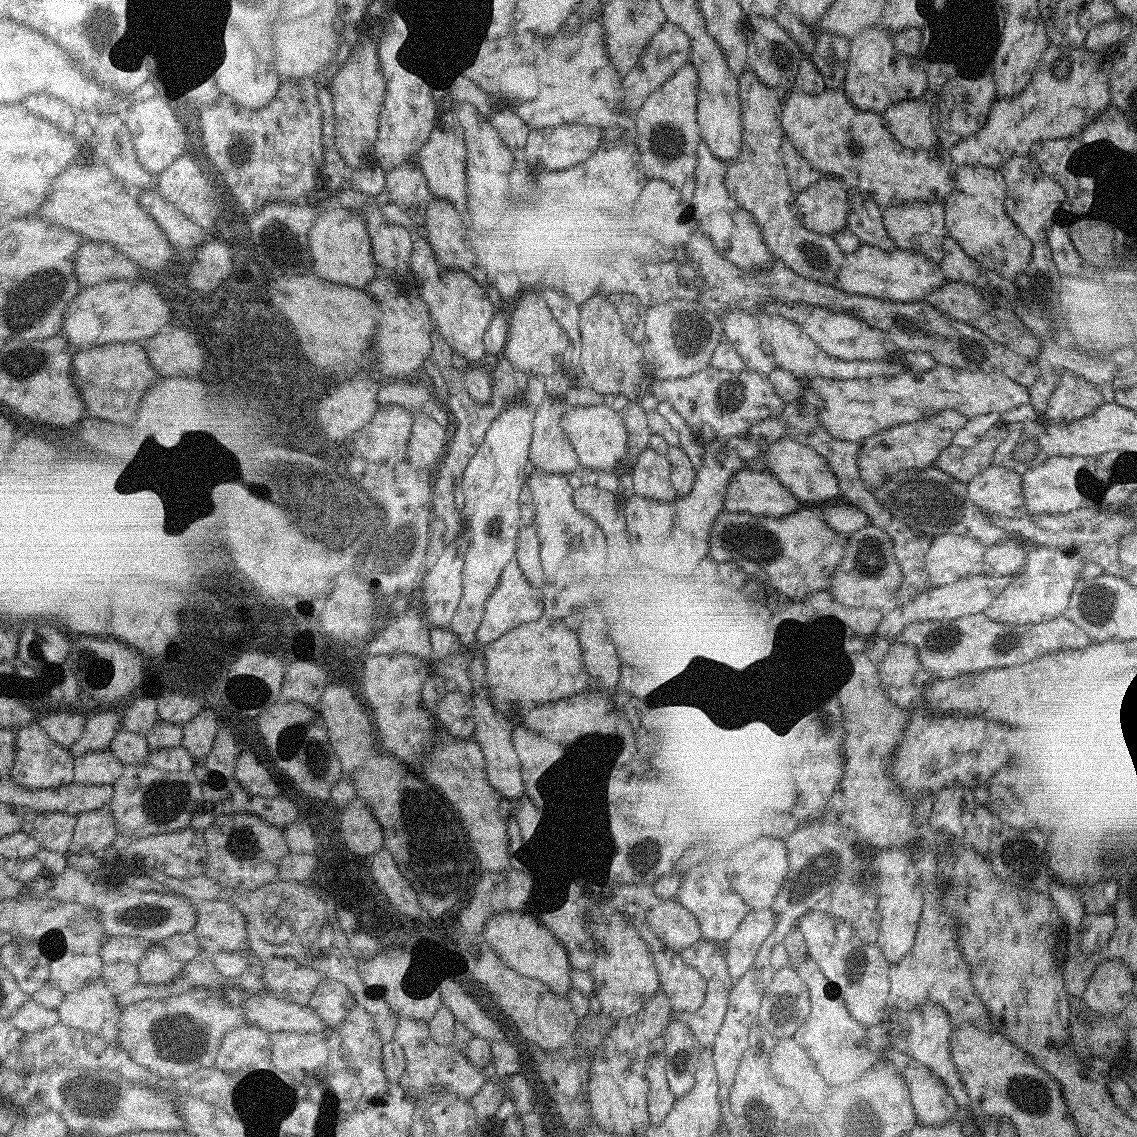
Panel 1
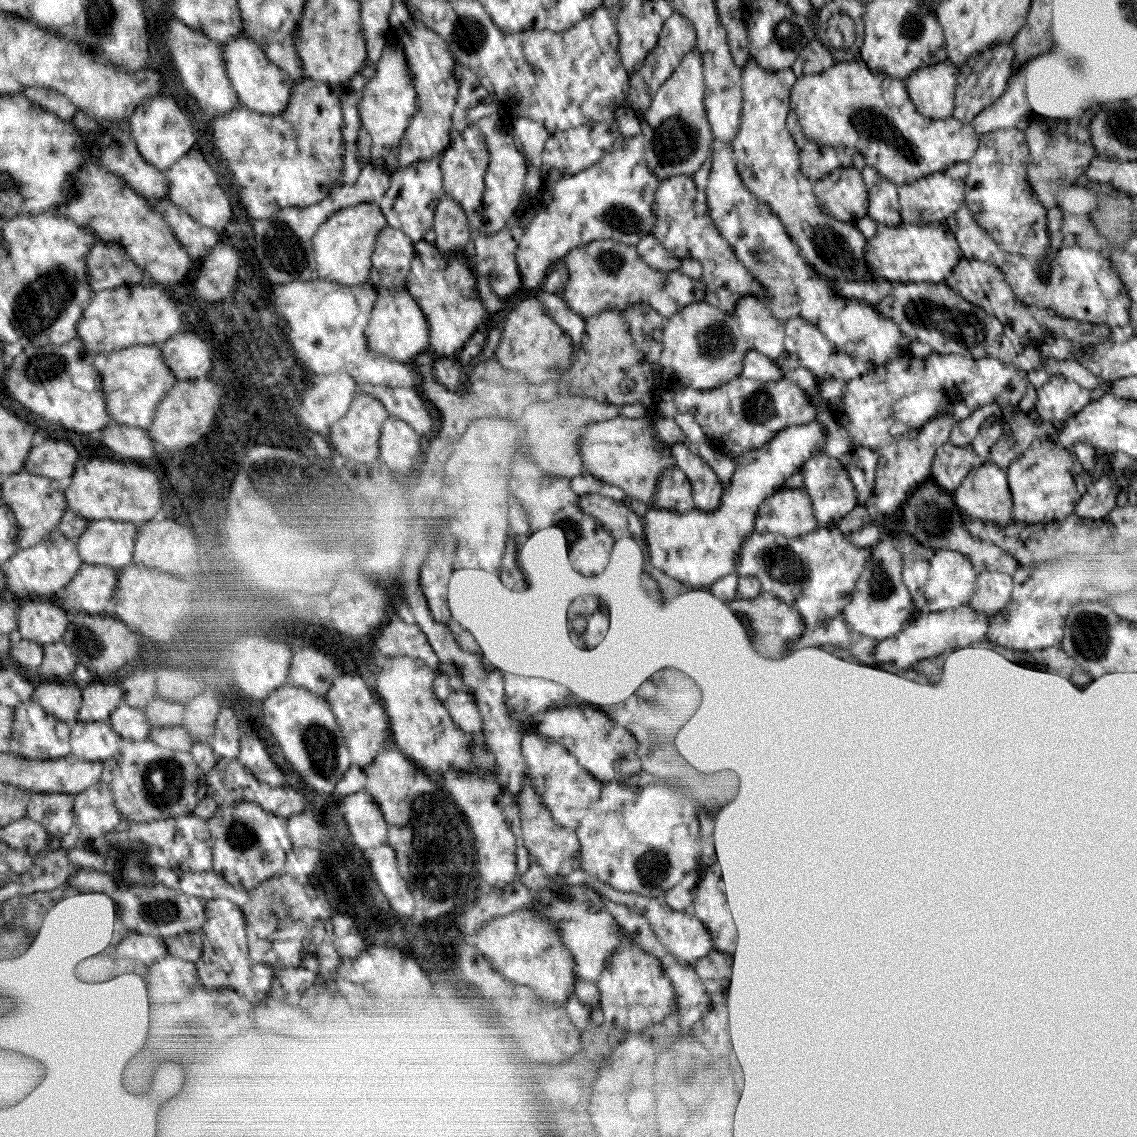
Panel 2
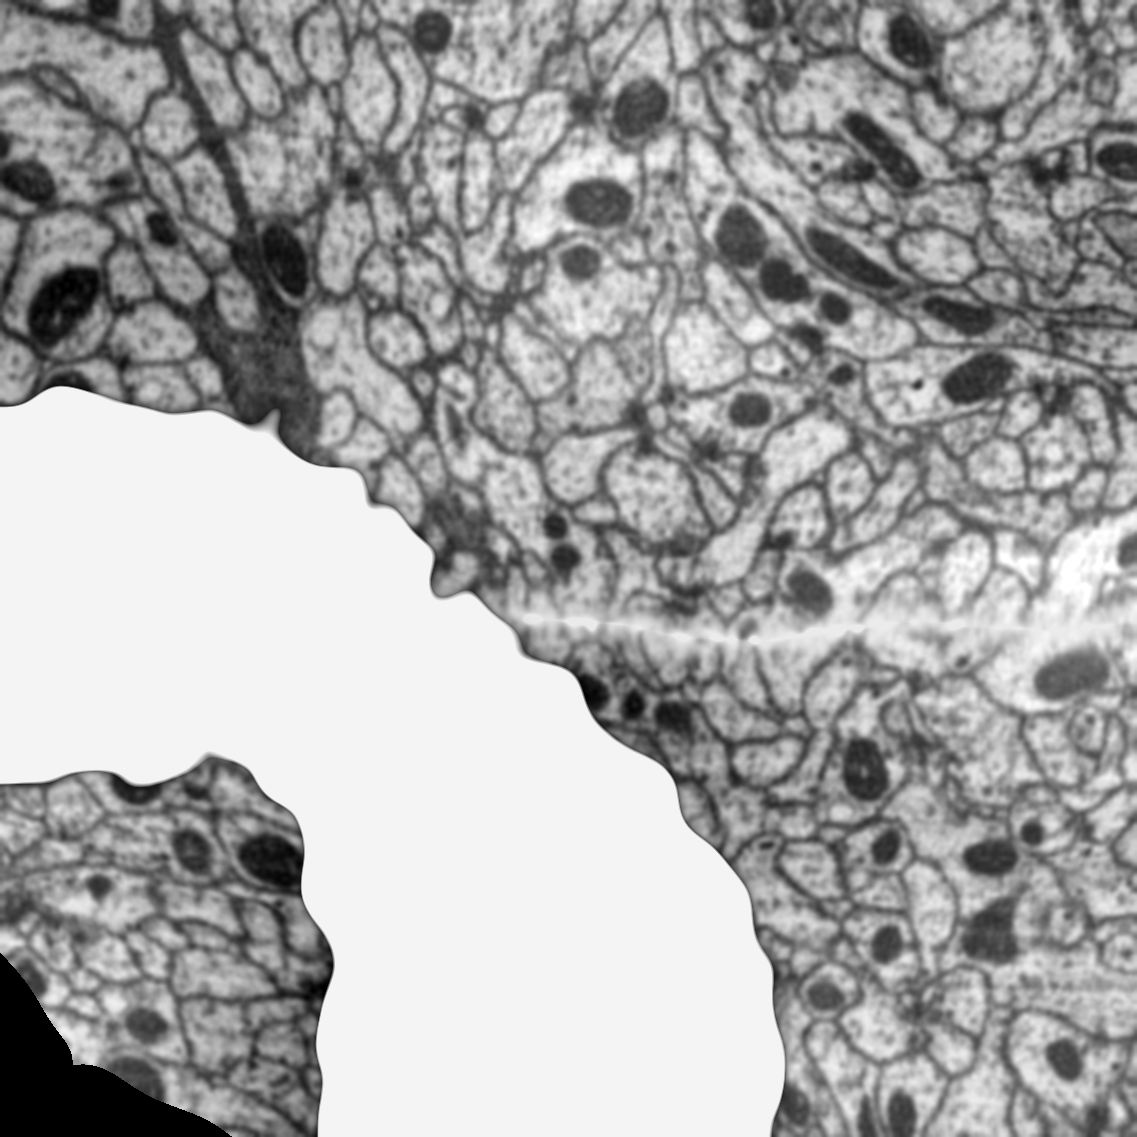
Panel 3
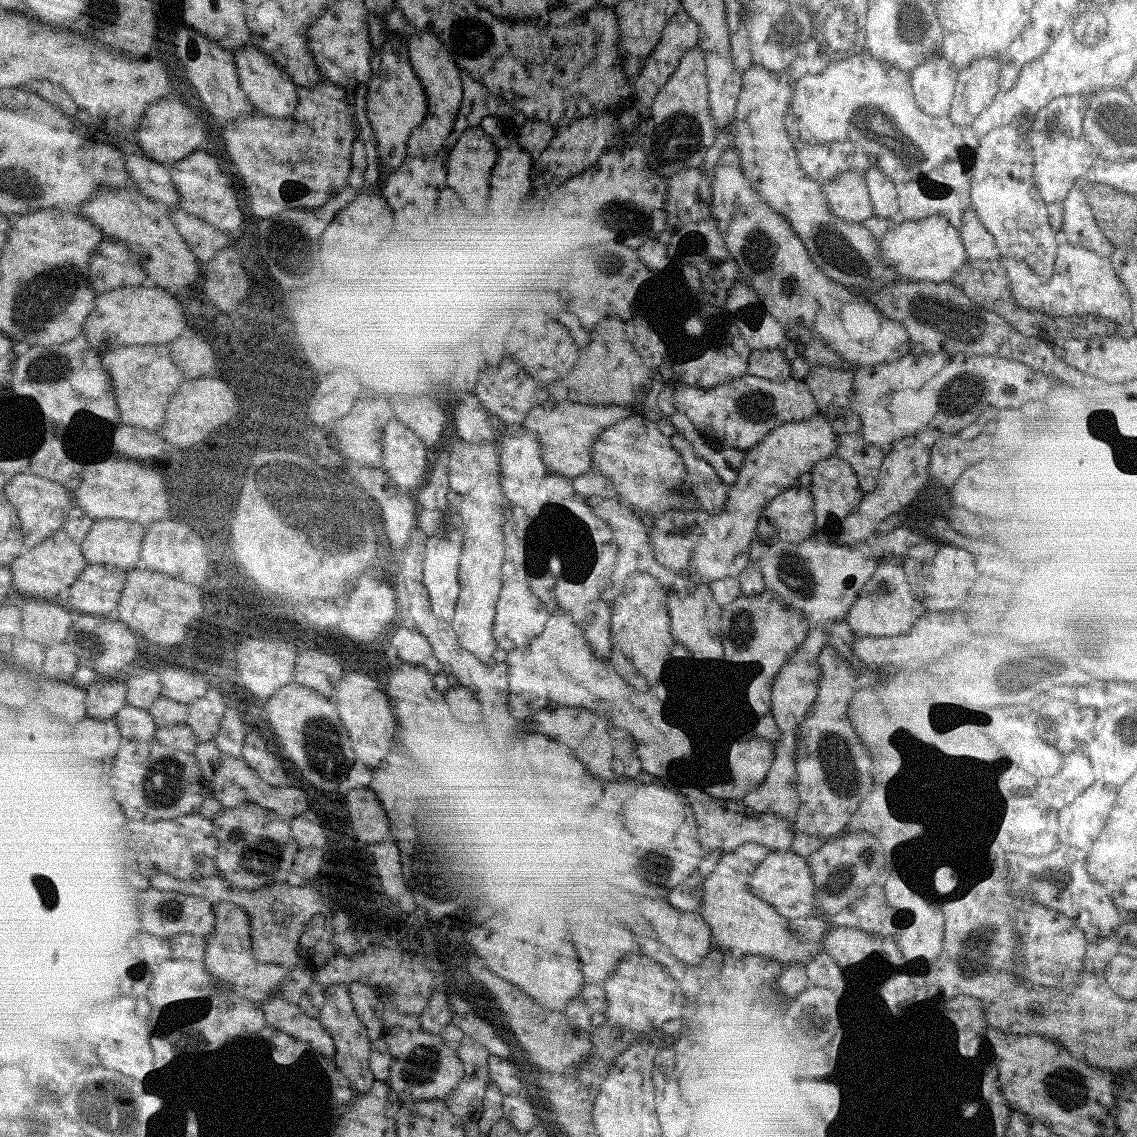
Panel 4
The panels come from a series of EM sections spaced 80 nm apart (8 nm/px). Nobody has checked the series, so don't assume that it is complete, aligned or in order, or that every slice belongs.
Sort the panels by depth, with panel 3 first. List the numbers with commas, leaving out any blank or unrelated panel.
3, 4, 2, 1

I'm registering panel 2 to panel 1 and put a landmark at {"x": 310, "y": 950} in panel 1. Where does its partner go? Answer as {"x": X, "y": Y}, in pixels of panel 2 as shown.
{"x": 302, "y": 949}

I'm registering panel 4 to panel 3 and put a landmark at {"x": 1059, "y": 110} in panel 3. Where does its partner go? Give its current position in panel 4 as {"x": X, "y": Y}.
{"x": 1047, "y": 58}

